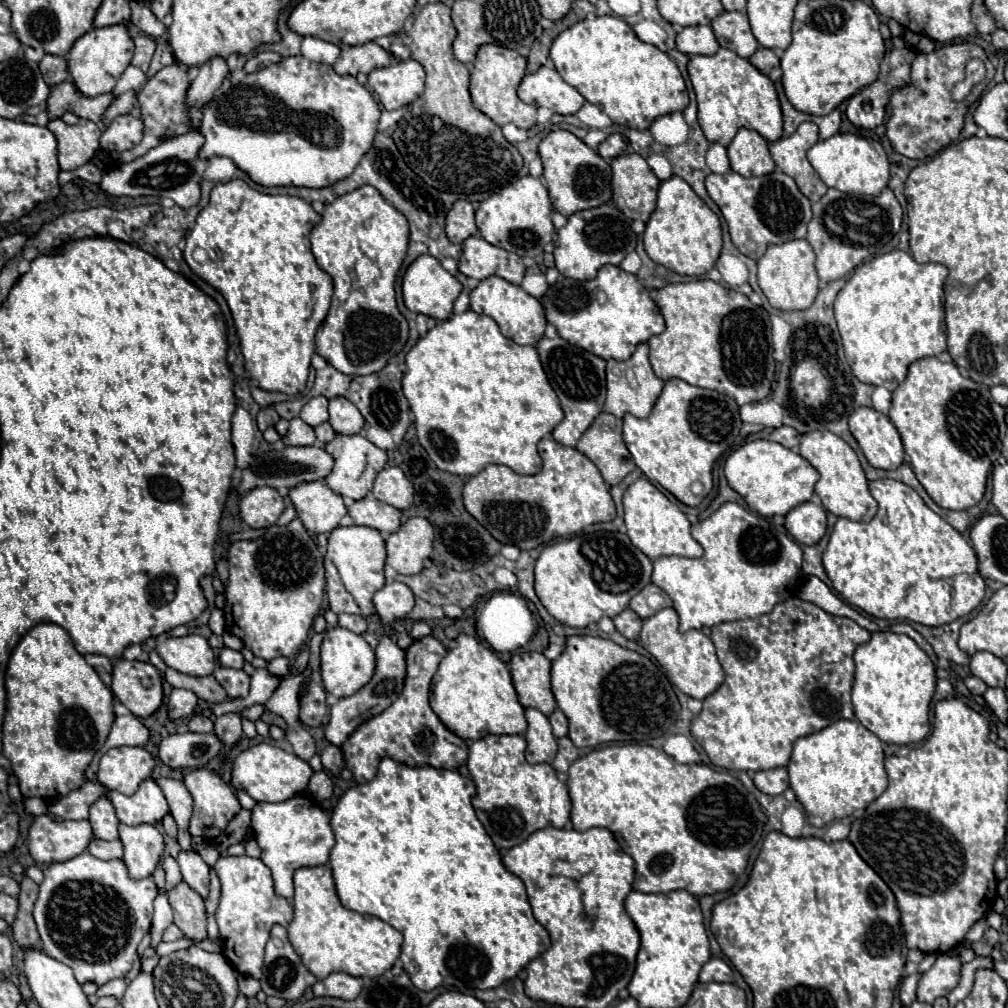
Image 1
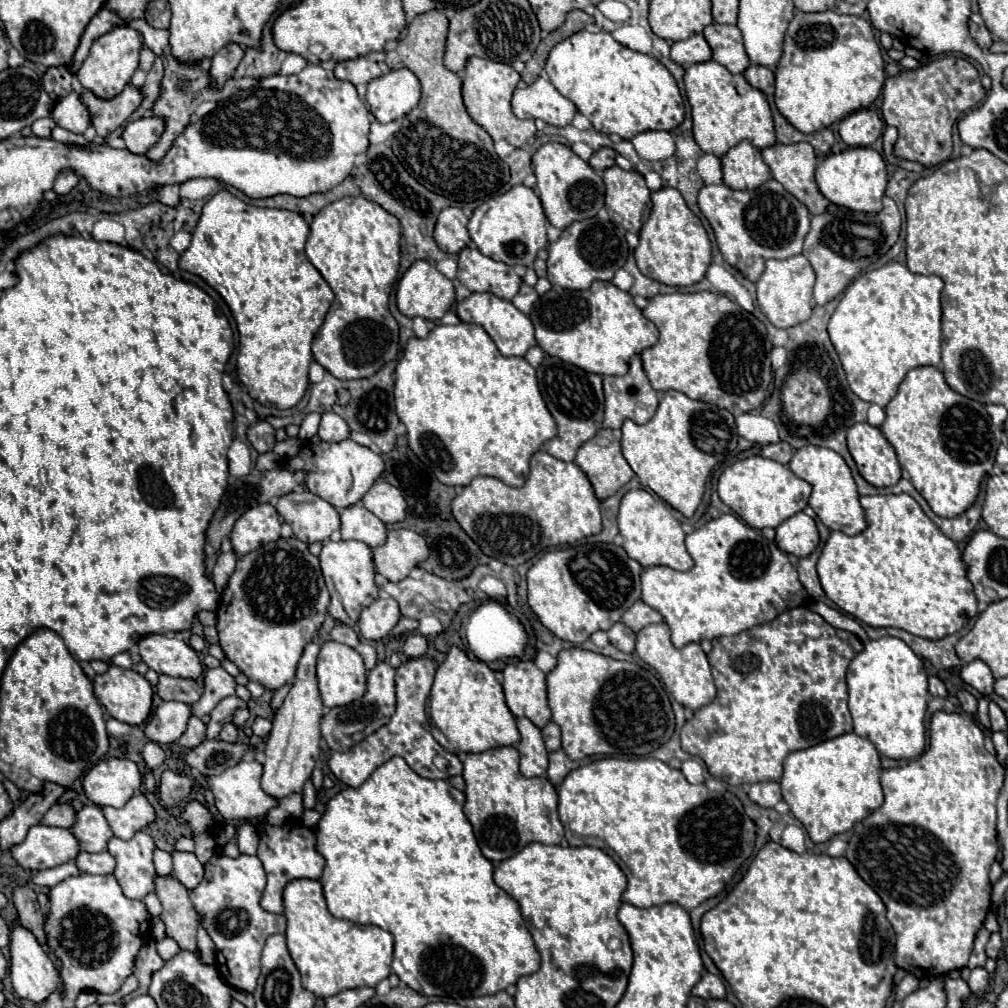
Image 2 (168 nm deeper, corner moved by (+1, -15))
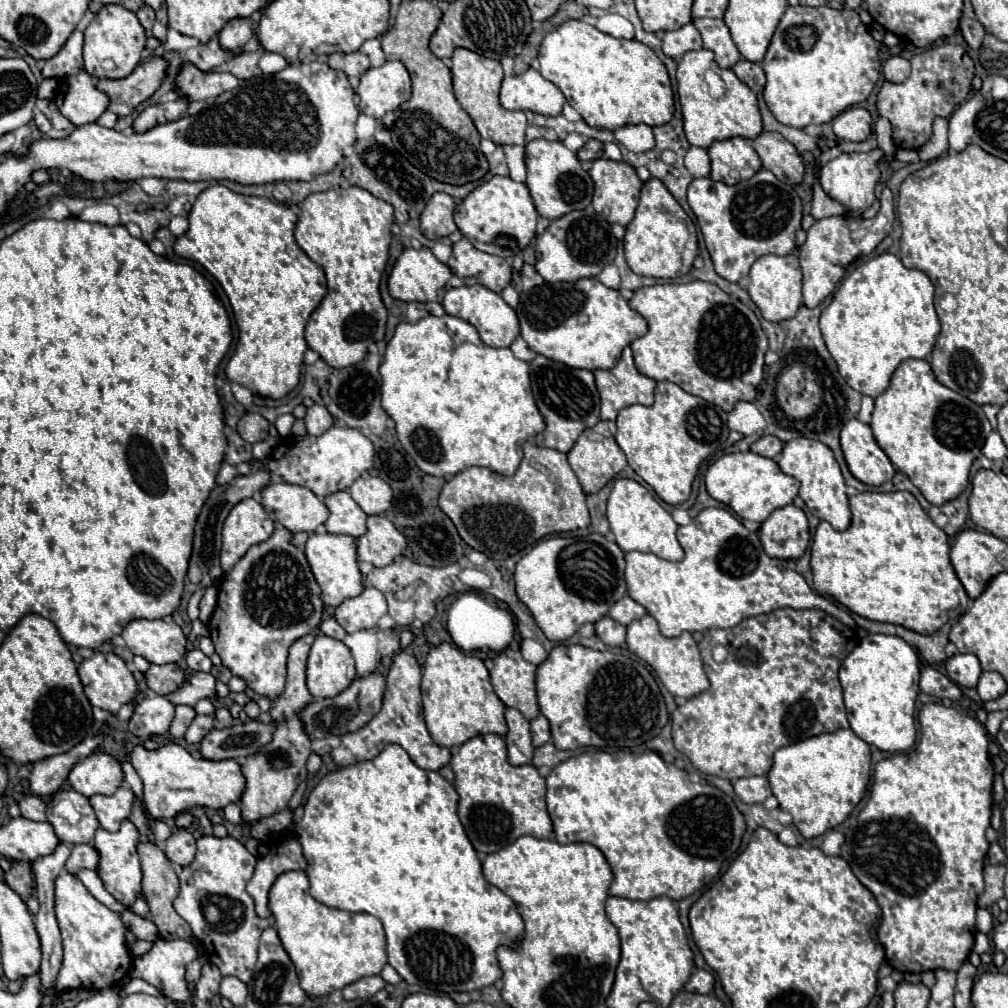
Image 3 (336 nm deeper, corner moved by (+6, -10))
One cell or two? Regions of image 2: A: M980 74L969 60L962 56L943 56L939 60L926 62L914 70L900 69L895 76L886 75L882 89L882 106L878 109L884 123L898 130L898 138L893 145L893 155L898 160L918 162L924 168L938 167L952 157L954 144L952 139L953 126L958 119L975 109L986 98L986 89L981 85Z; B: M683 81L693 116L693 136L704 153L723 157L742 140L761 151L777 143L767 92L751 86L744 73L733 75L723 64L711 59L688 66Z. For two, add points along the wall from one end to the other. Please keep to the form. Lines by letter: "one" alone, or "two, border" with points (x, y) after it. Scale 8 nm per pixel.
A: one
B: one

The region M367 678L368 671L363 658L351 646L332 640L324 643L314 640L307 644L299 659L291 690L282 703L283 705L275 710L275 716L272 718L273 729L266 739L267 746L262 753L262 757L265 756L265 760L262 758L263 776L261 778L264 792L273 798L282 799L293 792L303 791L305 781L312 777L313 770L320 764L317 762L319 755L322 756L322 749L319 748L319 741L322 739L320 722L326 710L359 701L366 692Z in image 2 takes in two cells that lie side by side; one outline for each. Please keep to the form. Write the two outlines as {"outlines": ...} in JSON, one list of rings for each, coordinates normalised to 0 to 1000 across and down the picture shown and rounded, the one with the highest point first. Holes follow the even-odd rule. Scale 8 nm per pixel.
{"outlines":[[[[312,635],[302,643],[295,660],[294,670],[290,676],[289,685],[278,702],[273,704],[270,712],[271,723],[264,733],[264,741],[260,747],[261,770],[259,778],[261,785],[271,792],[280,793],[291,786],[300,786],[303,775],[310,771],[311,764],[316,760],[316,742],[319,733],[317,716],[322,709],[322,701],[318,693],[313,670],[313,659],[316,652],[318,637]]],[[[332,636],[318,637],[313,659],[315,683],[322,704],[356,695],[363,687],[365,666],[359,651],[343,639]]]]}

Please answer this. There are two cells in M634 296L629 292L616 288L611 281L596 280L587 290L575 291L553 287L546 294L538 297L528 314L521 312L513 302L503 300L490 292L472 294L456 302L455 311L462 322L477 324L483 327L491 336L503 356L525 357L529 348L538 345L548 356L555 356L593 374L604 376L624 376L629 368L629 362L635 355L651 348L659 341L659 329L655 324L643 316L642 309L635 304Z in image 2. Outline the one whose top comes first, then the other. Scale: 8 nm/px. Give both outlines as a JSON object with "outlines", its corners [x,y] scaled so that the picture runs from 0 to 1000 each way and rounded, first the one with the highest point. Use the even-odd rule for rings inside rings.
{"outlines":[[[[591,278],[582,288],[570,289],[549,285],[542,292],[534,295],[524,310],[531,326],[533,342],[544,353],[551,353],[588,371],[599,373],[619,373],[624,365],[624,359],[630,352],[646,345],[654,338],[654,326],[638,313],[637,307],[630,302],[629,294],[624,290],[611,286],[606,279]]],[[[468,290],[465,295],[460,296],[457,300],[452,300],[450,307],[458,319],[479,324],[499,353],[521,354],[525,345],[533,342],[531,326],[525,313],[517,310],[505,298],[499,298],[499,296],[486,292],[486,290]]]]}

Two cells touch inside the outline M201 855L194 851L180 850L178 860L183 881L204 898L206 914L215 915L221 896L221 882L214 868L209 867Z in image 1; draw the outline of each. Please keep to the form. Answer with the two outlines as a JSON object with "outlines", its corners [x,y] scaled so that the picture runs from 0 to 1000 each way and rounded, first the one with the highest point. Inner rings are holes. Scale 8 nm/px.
{"outlines":[[[[179,843],[174,852],[177,853],[182,874],[192,882],[192,884],[195,884],[200,891],[203,891],[207,885],[208,860],[198,849],[199,848],[192,843]]],[[[208,860],[207,863],[207,872],[207,885],[205,890],[202,891],[202,899],[204,902],[204,907],[213,908],[213,904],[219,889],[219,875],[218,871],[215,870],[215,866],[210,860]]]]}

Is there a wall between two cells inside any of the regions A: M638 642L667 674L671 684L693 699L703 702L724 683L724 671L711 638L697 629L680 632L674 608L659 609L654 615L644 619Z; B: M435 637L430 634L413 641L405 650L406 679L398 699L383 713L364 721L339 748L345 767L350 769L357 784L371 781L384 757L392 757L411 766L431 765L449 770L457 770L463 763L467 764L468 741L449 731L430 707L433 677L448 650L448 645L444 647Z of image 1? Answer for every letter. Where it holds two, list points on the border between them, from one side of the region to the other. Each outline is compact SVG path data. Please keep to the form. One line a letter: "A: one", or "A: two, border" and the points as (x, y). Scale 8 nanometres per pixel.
A: one
B: one

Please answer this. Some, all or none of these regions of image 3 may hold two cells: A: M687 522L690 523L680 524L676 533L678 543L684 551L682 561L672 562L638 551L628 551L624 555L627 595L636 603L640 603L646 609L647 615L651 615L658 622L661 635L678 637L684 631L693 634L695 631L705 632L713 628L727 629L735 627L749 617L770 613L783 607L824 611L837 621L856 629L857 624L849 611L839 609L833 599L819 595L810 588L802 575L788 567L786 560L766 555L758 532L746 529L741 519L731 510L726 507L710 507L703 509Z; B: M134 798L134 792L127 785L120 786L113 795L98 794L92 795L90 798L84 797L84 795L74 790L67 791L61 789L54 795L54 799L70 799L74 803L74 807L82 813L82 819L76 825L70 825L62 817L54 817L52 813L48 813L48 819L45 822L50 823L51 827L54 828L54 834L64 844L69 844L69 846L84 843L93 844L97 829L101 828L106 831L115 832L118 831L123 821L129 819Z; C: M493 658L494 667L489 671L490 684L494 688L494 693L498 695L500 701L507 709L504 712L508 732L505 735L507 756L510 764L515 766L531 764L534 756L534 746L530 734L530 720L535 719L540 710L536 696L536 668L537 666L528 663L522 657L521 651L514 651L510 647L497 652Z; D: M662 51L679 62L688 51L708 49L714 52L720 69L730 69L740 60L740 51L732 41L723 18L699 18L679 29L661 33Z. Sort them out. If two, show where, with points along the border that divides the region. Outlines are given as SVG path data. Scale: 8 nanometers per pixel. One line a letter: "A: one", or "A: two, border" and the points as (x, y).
A: one
B: two, border (89, 798), (89, 805), (100, 827)
C: two, border (507, 708), (515, 708), (529, 721)
D: two, border (693, 22), (693, 26), (699, 32), (703, 48)

